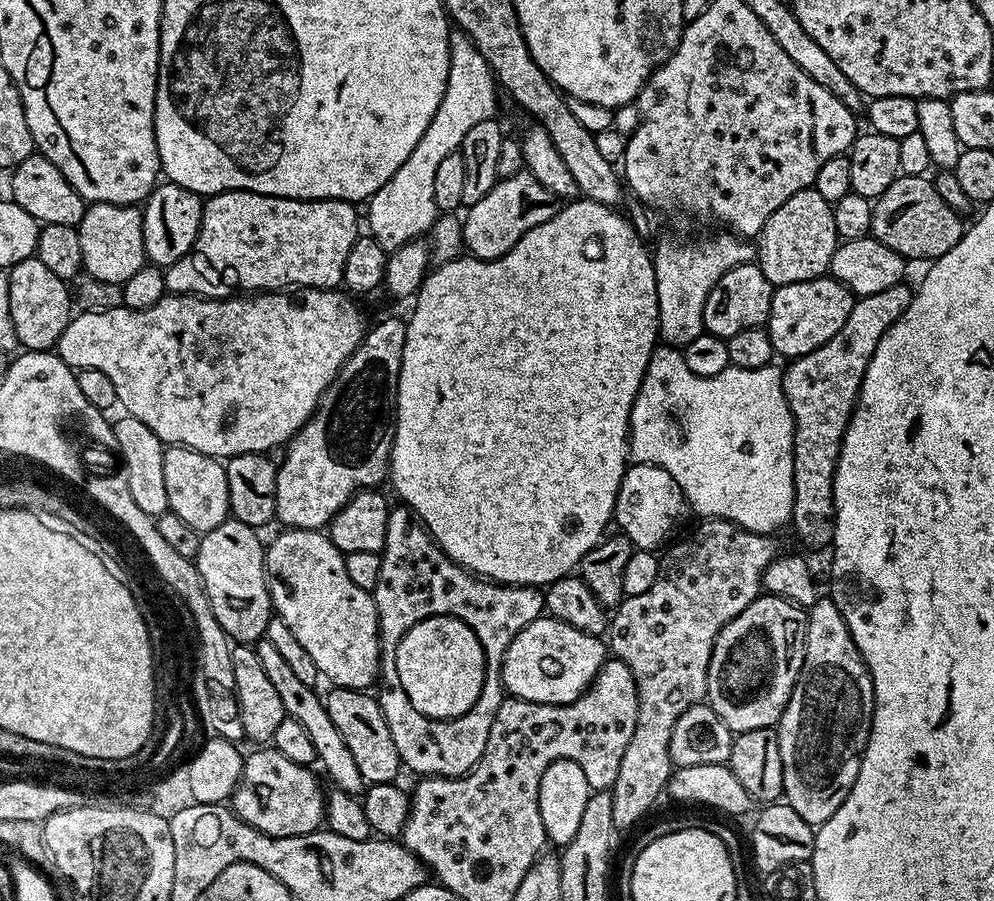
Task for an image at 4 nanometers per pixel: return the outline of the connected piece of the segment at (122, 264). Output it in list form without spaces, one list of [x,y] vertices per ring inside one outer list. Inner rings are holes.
[[[89,203],[84,210],[82,222],[78,225],[82,238],[83,271],[94,278],[102,278],[102,282],[114,282],[123,285],[138,270],[145,267],[144,239],[142,238],[143,211],[130,204],[94,204]]]

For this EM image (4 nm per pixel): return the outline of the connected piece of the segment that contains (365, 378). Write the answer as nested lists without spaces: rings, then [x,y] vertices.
[[[388,316],[385,320],[380,320],[376,325],[369,327],[364,333],[362,342],[350,354],[350,358],[338,370],[338,374],[330,382],[330,386],[320,396],[320,407],[313,412],[312,417],[301,426],[300,431],[292,437],[290,447],[287,449],[288,457],[276,469],[276,520],[281,525],[289,528],[315,528],[317,530],[327,529],[332,523],[332,519],[340,513],[341,508],[348,505],[348,501],[361,490],[372,490],[380,483],[385,483],[390,472],[390,461],[392,458],[392,439],[396,437],[396,387],[400,381],[400,367],[402,366],[402,350],[406,346],[406,334],[408,333],[407,323],[396,316]]]

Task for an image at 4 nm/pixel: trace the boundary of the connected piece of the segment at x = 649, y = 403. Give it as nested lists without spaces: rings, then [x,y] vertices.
[[[671,346],[657,347],[653,352],[646,374],[642,378],[642,386],[634,398],[632,417],[628,423],[630,433],[630,456],[637,464],[656,464],[666,469],[671,478],[678,482],[678,486],[684,491],[691,511],[697,512],[700,518],[715,518],[729,520],[737,524],[739,528],[745,528],[751,532],[776,534],[780,527],[787,525],[792,518],[792,503],[794,502],[794,478],[792,477],[792,443],[794,442],[794,430],[792,429],[792,411],[786,402],[784,393],[784,377],[781,369],[776,366],[767,368],[733,368],[722,370],[722,374],[714,374],[710,378],[702,378],[690,370],[684,361],[684,353],[681,349]]]

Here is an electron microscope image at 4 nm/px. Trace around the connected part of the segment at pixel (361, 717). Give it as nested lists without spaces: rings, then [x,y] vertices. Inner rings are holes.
[[[333,687],[331,691],[329,696],[323,697],[326,710],[330,714],[330,722],[334,722],[334,726],[338,726],[338,734],[346,738],[346,746],[350,746],[354,762],[358,762],[362,778],[368,784],[393,783],[397,779],[396,771],[401,771],[402,765],[398,746],[394,746],[394,738],[390,738],[390,726],[386,726],[379,699],[358,688]]]

